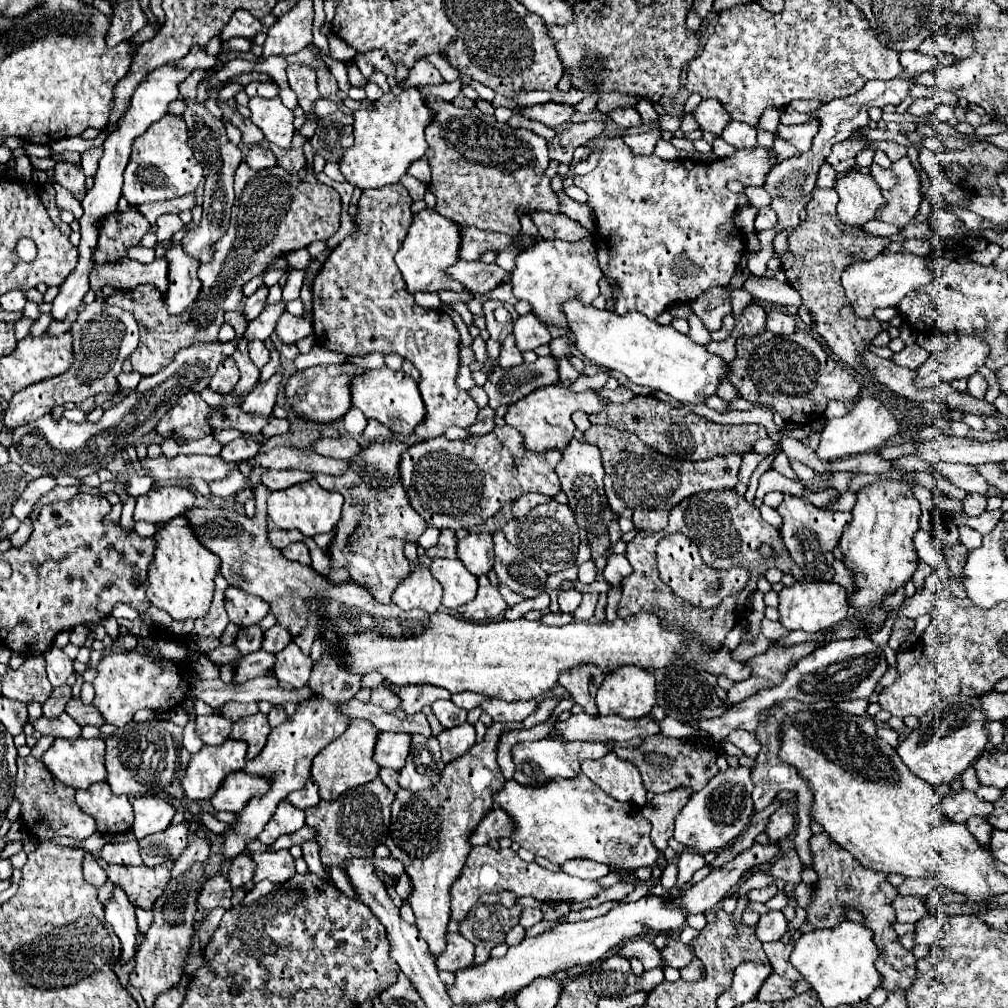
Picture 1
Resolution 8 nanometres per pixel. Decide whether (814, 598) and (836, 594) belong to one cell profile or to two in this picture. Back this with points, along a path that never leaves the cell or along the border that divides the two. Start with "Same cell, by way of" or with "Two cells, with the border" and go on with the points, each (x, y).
Same cell, by way of (824, 591)

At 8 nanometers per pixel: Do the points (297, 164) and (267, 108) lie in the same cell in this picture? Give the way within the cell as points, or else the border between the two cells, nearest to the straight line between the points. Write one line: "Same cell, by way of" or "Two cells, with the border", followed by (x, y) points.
Two cells, with the border (269, 145), (275, 144), (278, 145), (280, 148), (290, 149), (293, 137), (296, 135), (296, 133)

